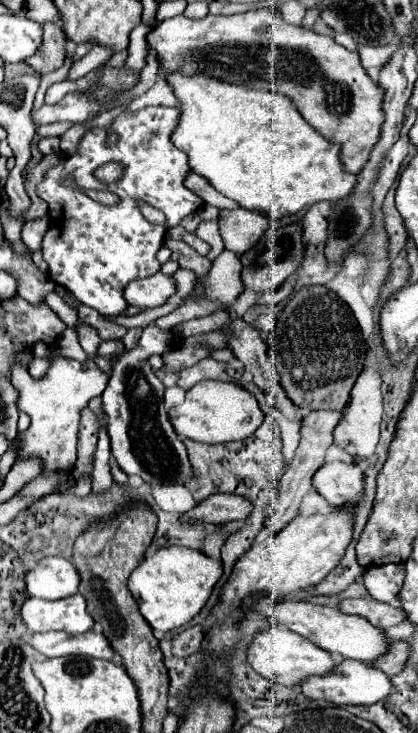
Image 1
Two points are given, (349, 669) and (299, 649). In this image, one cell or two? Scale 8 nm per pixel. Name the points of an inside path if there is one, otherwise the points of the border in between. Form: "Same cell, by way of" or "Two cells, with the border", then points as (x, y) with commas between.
Two cells, with the border (297, 690), (297, 688), (308, 677), (314, 675), (322, 676), (331, 672), (331, 670), (335, 668), (335, 666), (339, 663), (339, 660)

